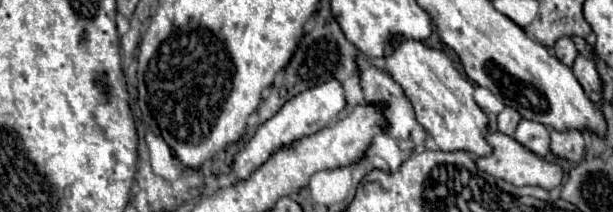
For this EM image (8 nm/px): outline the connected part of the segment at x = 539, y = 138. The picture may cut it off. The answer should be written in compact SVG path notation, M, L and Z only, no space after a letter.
M521 120L513 138L537 156L545 156L549 152L549 128L539 122Z

